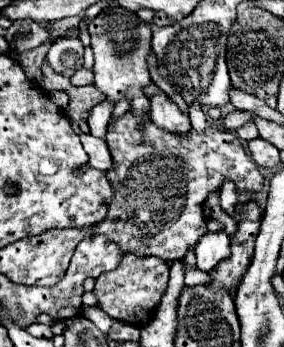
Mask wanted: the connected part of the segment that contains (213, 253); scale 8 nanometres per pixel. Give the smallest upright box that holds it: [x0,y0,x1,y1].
[196,232,230,272]

